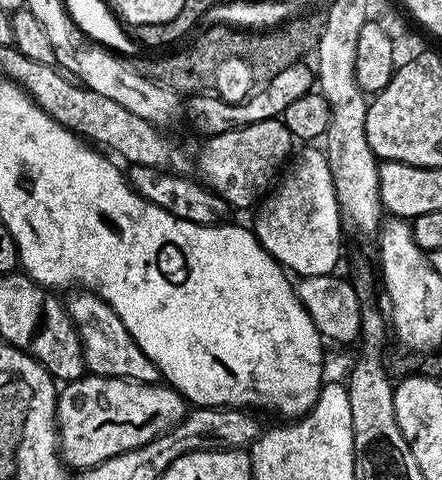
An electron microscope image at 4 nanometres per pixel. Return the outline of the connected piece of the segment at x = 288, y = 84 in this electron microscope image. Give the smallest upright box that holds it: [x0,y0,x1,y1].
[187,62,315,135]

